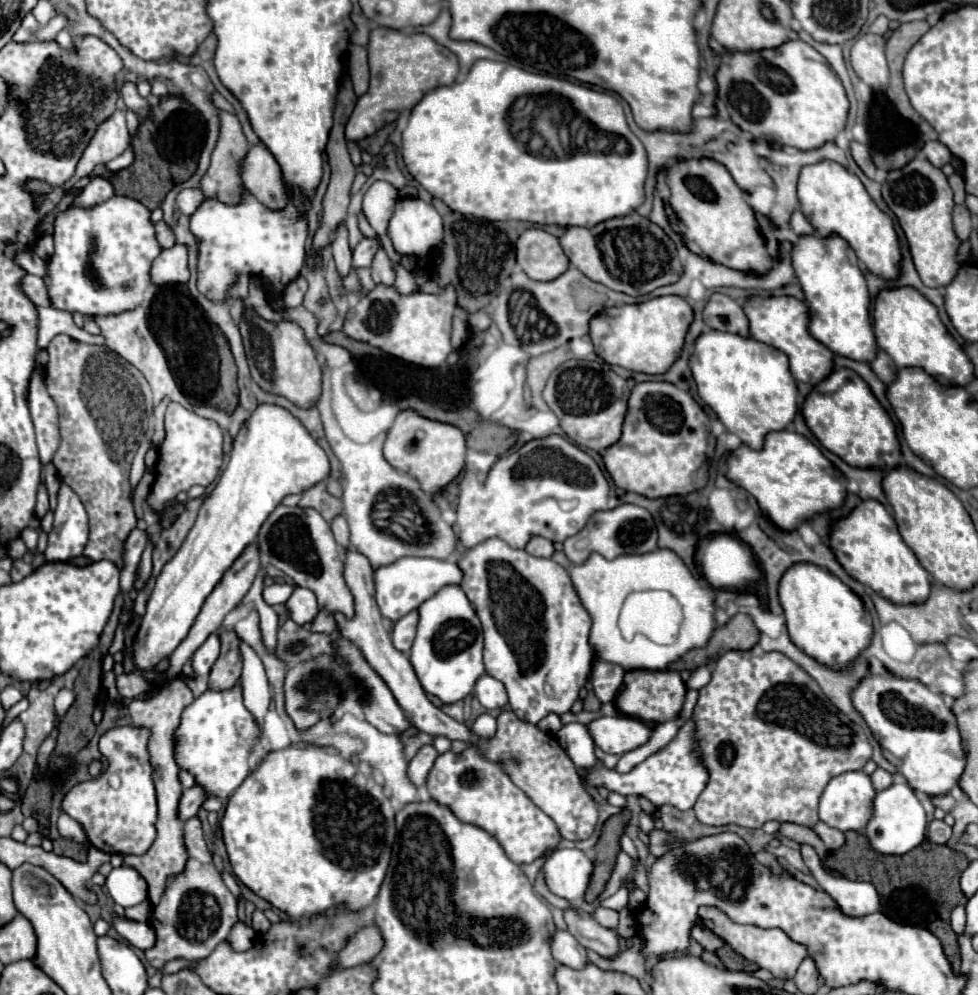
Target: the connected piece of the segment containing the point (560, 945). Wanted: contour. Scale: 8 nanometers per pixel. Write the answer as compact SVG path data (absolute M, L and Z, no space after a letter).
M558 929L552 937L552 955L560 965L572 969L584 969L588 965L586 949L568 933Z

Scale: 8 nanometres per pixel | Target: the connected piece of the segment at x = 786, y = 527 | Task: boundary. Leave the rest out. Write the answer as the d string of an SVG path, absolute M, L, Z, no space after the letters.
M796 431L768 433L762 451L754 451L748 445L742 445L742 449L734 451L726 463L728 463L726 477L734 481L738 487L746 489L750 495L754 495L762 513L768 515L772 523L782 531L796 531L804 521L812 519L816 513L826 513L842 507L846 499L844 473L832 461L828 461L814 443L810 443L804 435L798 435Z

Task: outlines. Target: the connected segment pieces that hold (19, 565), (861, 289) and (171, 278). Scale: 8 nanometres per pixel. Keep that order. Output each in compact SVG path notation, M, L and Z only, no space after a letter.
M16 559L16 561L14 561L14 565L12 565L10 575L12 575L12 581L22 581L22 579L24 579L24 577L28 577L32 571L34 571L34 567L32 567L32 565L24 563L22 559Z
M816 233L806 235L794 245L792 263L810 307L808 329L812 337L824 343L834 355L870 363L874 359L874 349L878 349L870 323L870 293L862 265L850 245L838 235L828 239Z
M176 243L170 249L164 249L152 265L152 283L186 283L190 279L188 269L188 247Z

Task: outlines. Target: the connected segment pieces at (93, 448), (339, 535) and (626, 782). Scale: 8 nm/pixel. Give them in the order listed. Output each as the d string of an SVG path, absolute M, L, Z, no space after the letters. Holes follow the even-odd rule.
M56 335L50 345L48 345L50 361L46 365L46 387L50 397L58 405L60 413L60 447L54 455L54 467L58 471L58 477L68 483L80 501L86 507L88 519L90 519L90 539L86 543L84 555L90 557L92 561L102 561L108 559L116 567L122 569L122 553L124 553L124 541L130 535L130 531L136 527L136 515L130 499L130 459L136 451L136 443L144 437L144 423L152 415L152 391L134 365L130 365L126 359L118 357L114 351L106 347L96 347L96 345L86 345L80 343L68 335ZM128 439L134 441L134 449L130 445L128 449Z
M342 515L332 521L332 533L334 533L334 539L340 545L340 549L350 549L350 531L348 531L348 523Z
M688 721L678 731L676 739L672 739L664 749L660 749L658 753L654 753L646 761L642 761L628 773L618 773L616 769L608 769L602 761L596 761L596 765L588 771L588 785L596 787L596 789L606 787L608 791L614 791L620 795L642 795L656 807L674 805L682 811L690 809L696 803L698 795L702 793L702 789L706 787L706 781L708 781L708 771L700 761L700 751L696 749L692 731L694 731L694 723Z

